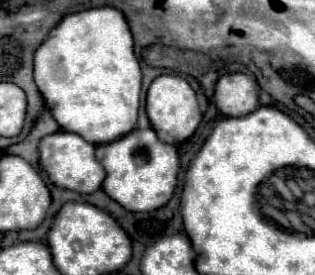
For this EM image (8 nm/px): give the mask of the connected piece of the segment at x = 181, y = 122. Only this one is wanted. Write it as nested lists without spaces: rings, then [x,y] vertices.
[[[159,75],[151,83],[147,91],[147,115],[159,139],[169,145],[179,145],[187,141],[201,123],[201,111],[197,105],[195,91],[183,77],[175,77],[175,75]]]

